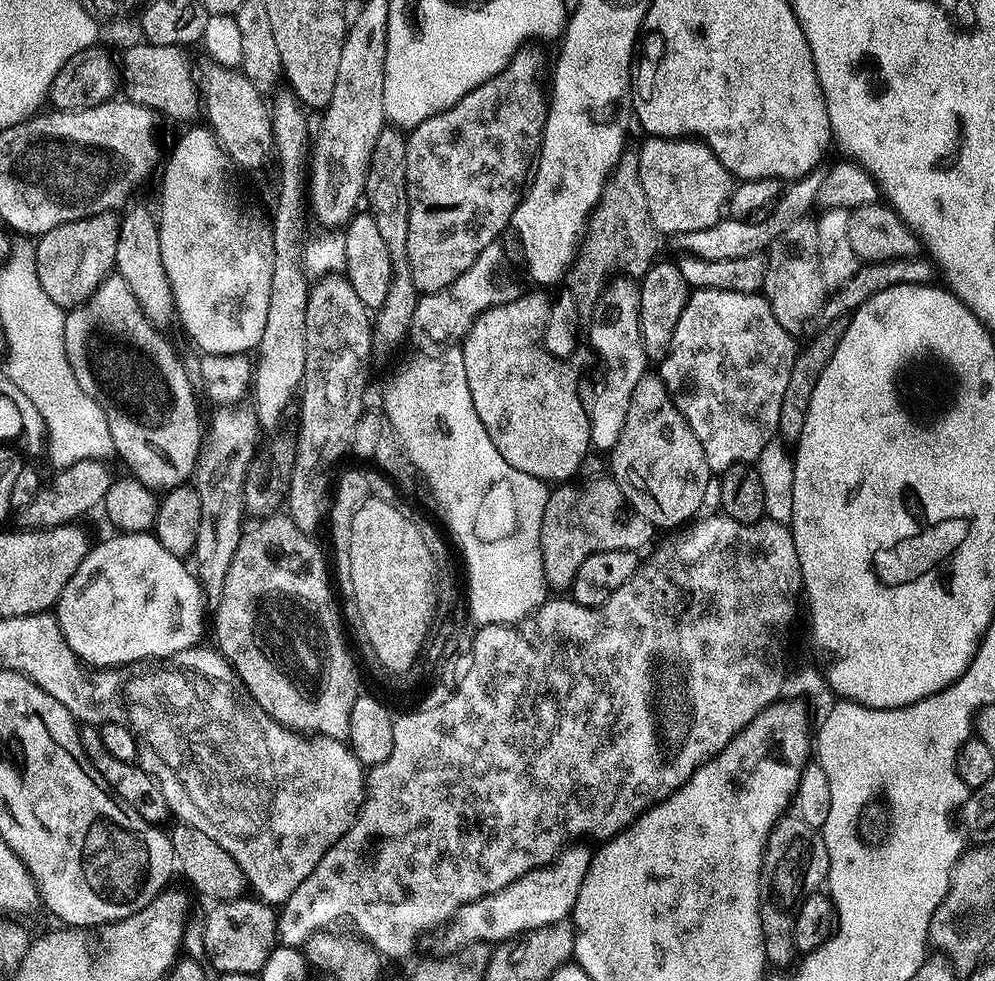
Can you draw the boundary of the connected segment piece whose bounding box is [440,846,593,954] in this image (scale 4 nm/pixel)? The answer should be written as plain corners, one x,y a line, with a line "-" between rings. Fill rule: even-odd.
580,846
569,847
545,868
535,868
533,872
510,882
502,890
463,904
443,925
444,933
440,936
441,953
458,952
471,944
509,940
511,936
523,936
525,932
533,932
535,928
568,920
582,890
582,878
586,878
592,857
591,851
583,852

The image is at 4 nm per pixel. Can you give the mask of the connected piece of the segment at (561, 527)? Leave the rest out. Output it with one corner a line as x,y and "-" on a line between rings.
584,478
577,482
564,482
553,487
548,494
546,510
542,510
542,530
540,531
540,549
544,576
548,580
549,589
571,589
574,574
578,574
578,566
590,558
590,554
598,554
606,550
630,550
636,552
648,544
654,533
654,526
632,509
622,490
611,478

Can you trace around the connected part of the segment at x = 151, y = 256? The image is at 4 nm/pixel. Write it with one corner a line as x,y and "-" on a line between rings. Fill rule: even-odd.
134,204
123,213
125,216
119,217
120,237
115,271
122,278
126,278
126,282
130,282
130,290
134,290
134,298
138,298
146,318
150,318
154,325
165,326
164,324
170,323
172,319
177,319
178,309
175,294
172,292
172,283
166,274
166,266
162,266
160,225
153,209
151,212
140,204

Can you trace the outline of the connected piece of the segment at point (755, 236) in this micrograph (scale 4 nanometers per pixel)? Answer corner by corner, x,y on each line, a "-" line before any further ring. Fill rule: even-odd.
821,166
810,170
806,175
791,181
781,191
780,199
771,205
770,214
766,222
757,224
744,218
721,218
714,226
697,232
681,232
678,240
687,253
717,260
718,258
738,258
739,256
755,256
763,253
775,240
778,234
783,234
787,228
794,226
794,222
805,219
813,207
817,207
822,184
826,182
828,168

